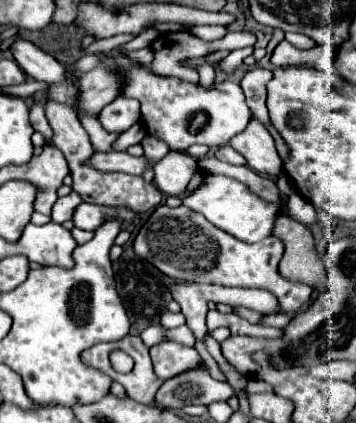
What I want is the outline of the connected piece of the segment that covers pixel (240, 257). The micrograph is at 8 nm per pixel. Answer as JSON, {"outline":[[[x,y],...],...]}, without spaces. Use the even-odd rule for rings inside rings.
{"outline":[[[167,205],[157,207],[149,221],[141,227],[133,241],[133,249],[143,259],[149,259],[165,275],[185,283],[215,283],[225,287],[259,287],[277,295],[283,313],[297,313],[309,303],[313,289],[305,283],[289,281],[279,273],[279,261],[283,257],[283,243],[277,237],[263,239],[261,243],[243,243],[231,235],[223,235],[201,213],[187,207],[171,209]]]}

